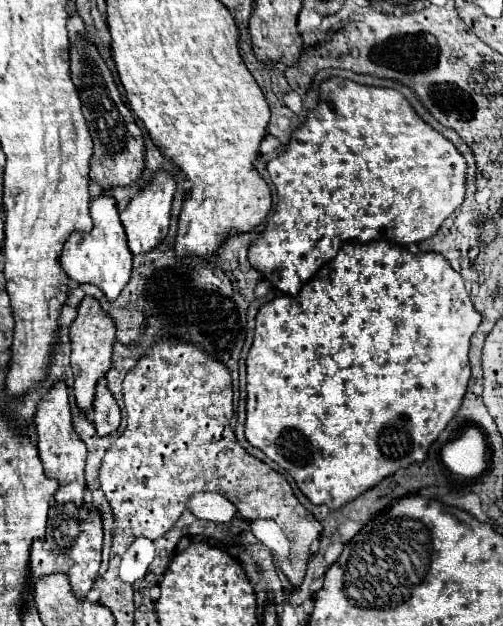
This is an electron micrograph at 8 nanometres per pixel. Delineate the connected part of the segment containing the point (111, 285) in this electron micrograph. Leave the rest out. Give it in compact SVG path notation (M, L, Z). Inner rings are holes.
M100 193L90 205L90 215L94 219L94 229L90 233L70 235L70 239L64 243L62 267L76 283L98 285L106 293L108 301L114 301L130 281L132 273L132 253L126 245L126 231L122 229L116 199L110 193Z

